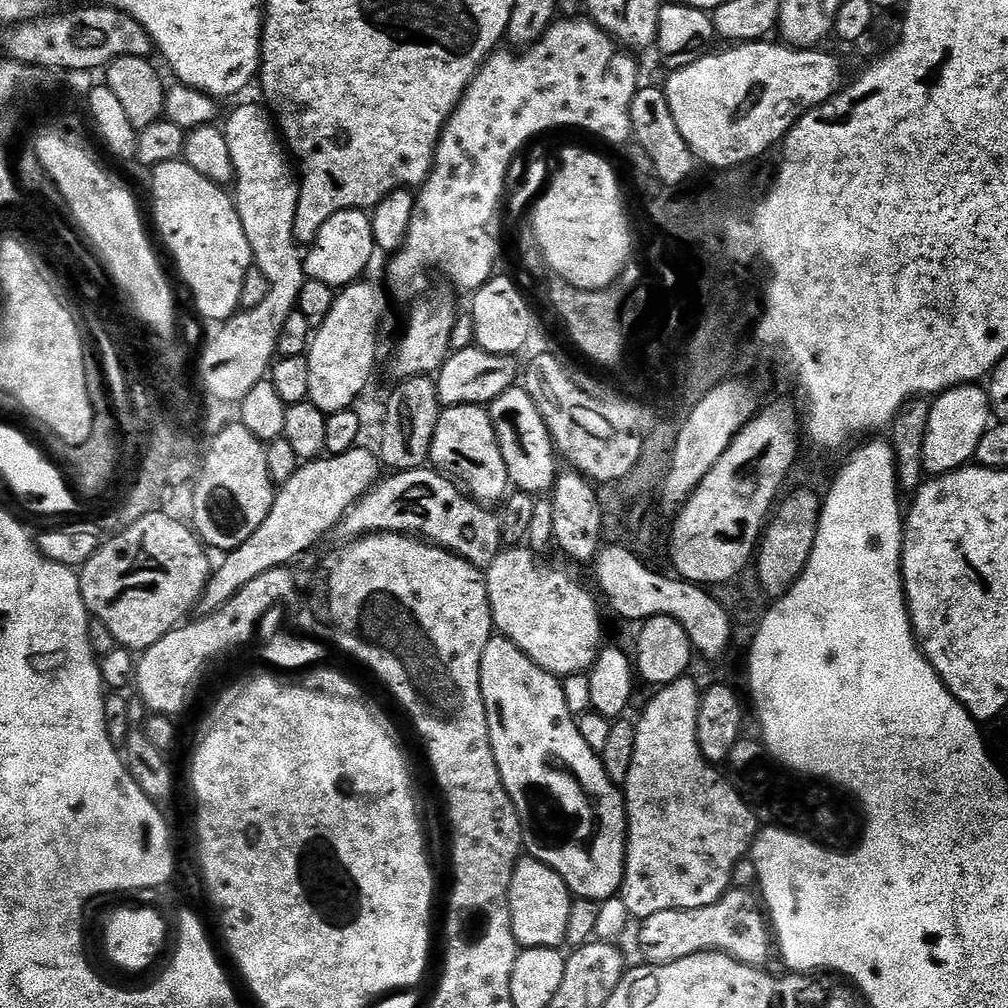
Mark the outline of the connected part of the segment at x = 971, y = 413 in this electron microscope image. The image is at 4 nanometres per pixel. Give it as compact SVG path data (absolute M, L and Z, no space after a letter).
M975 383L949 388L939 393L931 405L924 443L924 471L929 477L945 476L965 467L975 457L978 442L982 442L982 434L993 419L992 408L988 405L987 391Z

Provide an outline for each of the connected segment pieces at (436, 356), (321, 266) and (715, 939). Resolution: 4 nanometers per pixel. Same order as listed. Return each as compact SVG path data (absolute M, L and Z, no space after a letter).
M448 286L428 292L412 308L408 316L408 325L404 328L404 337L396 348L396 357L392 360L392 372L397 381L409 380L415 376L432 376L439 373L447 362L452 347L452 335L458 309L453 289Z
M351 208L334 214L334 218L320 227L316 240L304 256L304 274L307 279L326 282L326 286L339 290L361 279L372 264L372 255L377 255L377 252L371 215L367 211Z
M729 890L722 899L710 906L698 906L694 910L662 910L662 914L650 914L650 918L640 921L645 961L669 964L678 962L678 958L690 958L690 954L721 952L744 964L767 965L768 951L774 948L770 939L770 924L757 897L752 895L748 890Z

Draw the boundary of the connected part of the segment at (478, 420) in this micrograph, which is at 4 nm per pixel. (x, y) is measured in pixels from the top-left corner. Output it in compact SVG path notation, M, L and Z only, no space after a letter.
M479 404L445 407L438 418L438 430L434 430L430 464L436 471L459 482L481 502L503 501L509 495L508 467L502 462L502 450L487 407Z

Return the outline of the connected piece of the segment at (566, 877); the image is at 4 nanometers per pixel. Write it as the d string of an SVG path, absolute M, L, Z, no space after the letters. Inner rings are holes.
M493 635L490 642L486 642L486 654L482 654L482 670L480 671L480 685L482 686L482 698L486 702L486 718L490 726L490 746L494 750L494 758L498 762L500 777L504 783L504 789L510 794L510 798L516 807L516 813L520 819L520 825L524 831L524 848L527 855L536 860L546 862L563 880L571 890L573 897L582 900L594 900L607 902L620 891L620 883L624 881L624 847L628 841L628 812L624 808L624 798L621 789L606 774L598 753L586 746L582 734L576 725L577 717L573 716L570 706L566 706L566 694L563 683L557 677L551 676L546 670L542 670L530 659L525 652L518 650L503 636ZM560 828L572 828L568 840L560 844Z

